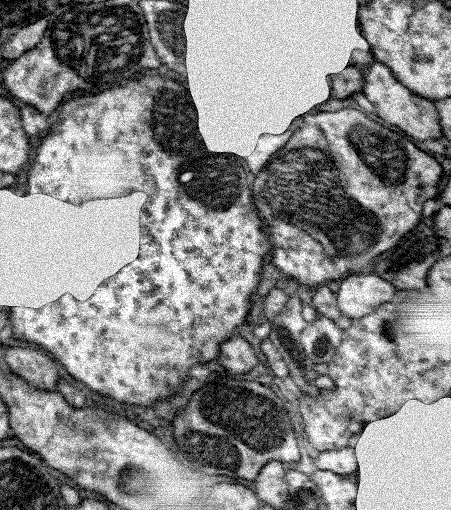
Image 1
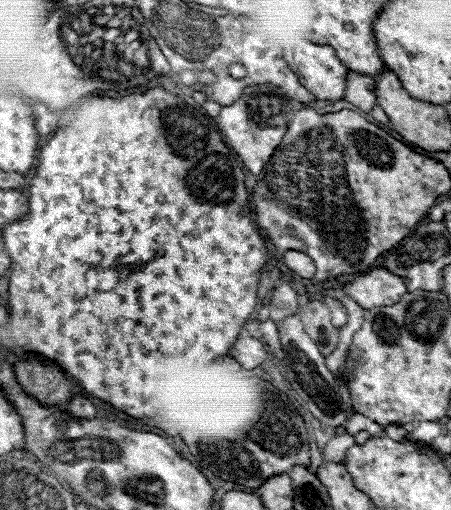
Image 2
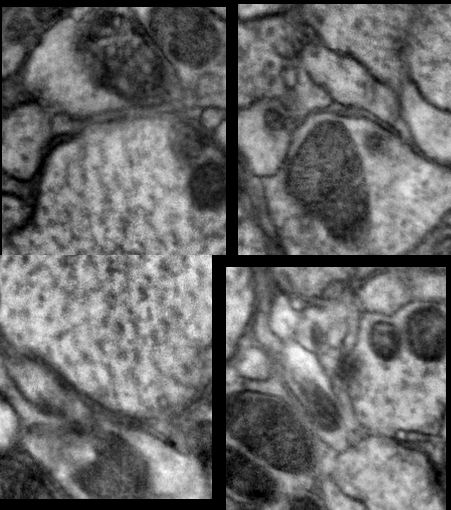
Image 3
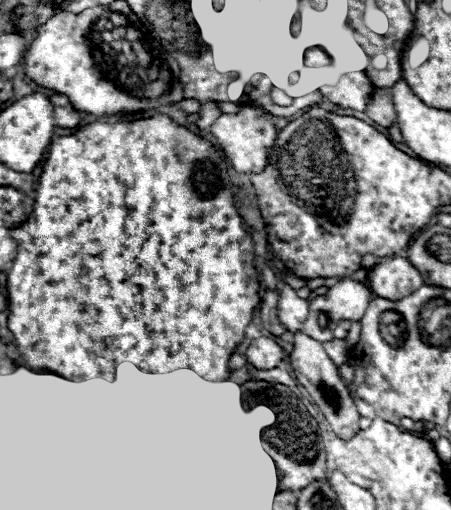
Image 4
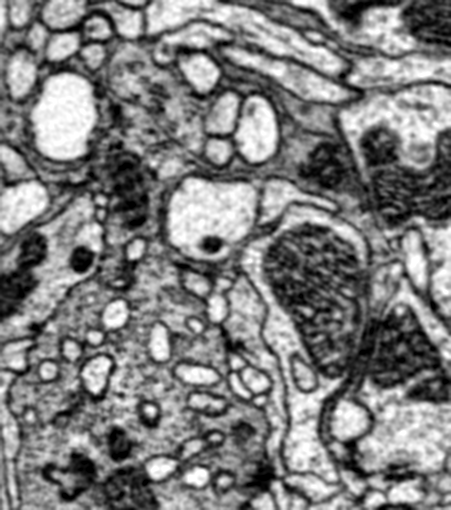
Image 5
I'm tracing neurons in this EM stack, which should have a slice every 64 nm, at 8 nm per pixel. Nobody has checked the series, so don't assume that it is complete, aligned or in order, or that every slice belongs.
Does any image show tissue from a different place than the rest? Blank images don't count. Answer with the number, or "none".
5

